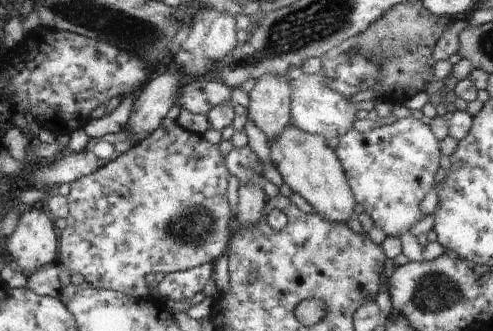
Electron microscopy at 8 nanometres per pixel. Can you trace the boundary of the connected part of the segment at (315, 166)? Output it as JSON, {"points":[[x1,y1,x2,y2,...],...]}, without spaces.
{"points":[[266,74,256,79,254,88,248,93,250,118,266,135,271,161,282,175,283,183,286,183,293,193,304,197,316,214,332,223,346,224,346,219,357,218,354,214,357,204,354,194,338,156,326,144,326,140,321,135,302,131,291,123,292,78,293,75,288,74]]}

